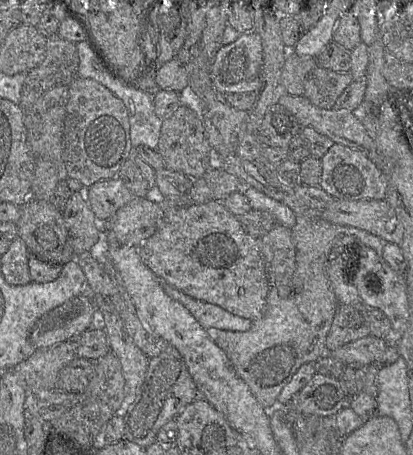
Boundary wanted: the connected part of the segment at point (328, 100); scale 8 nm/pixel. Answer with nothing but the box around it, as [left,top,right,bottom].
[303,66,352,109]

